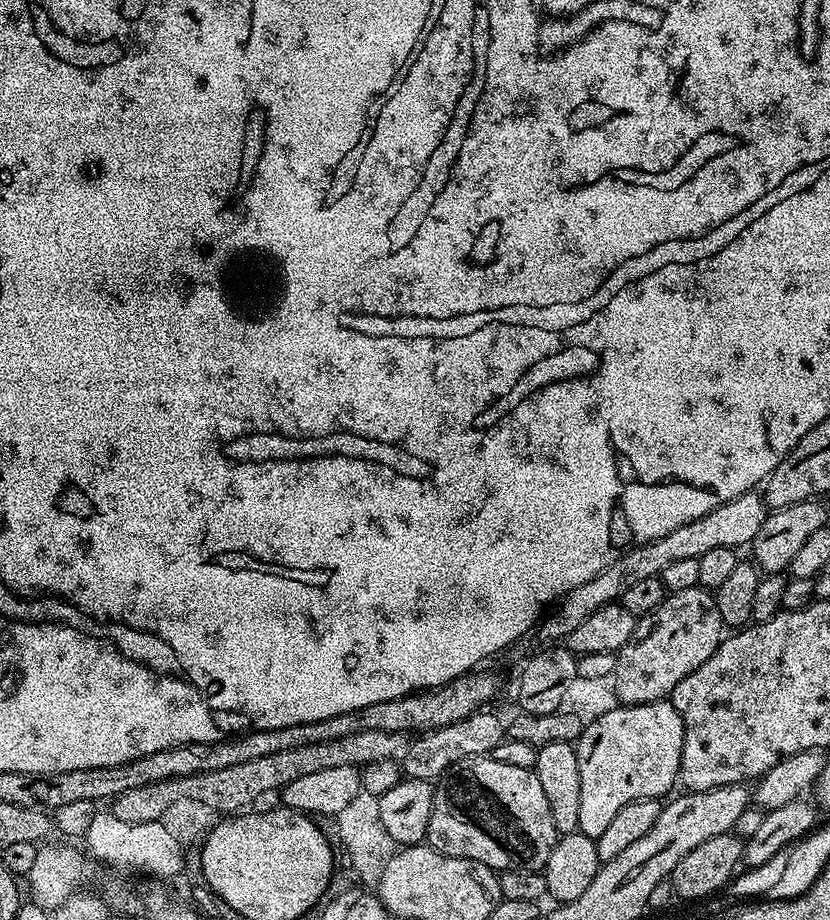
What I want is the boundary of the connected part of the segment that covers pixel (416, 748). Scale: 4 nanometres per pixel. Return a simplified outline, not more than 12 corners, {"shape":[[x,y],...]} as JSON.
{"shape":[[481,710],[417,735],[402,772],[435,781],[462,758],[486,756],[506,724]]}

